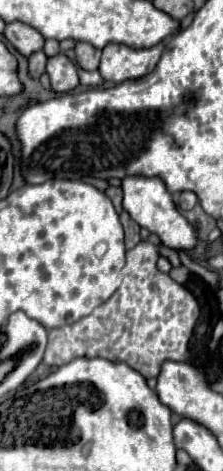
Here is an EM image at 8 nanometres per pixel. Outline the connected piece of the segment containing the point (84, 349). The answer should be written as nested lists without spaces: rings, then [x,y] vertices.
[[[141,241],[129,249],[121,287],[103,305],[93,309],[91,315],[71,325],[51,329],[43,363],[61,367],[77,357],[103,357],[123,361],[149,379],[159,375],[163,361],[185,361],[201,309],[185,285],[157,269],[157,259],[157,247],[149,241]]]

